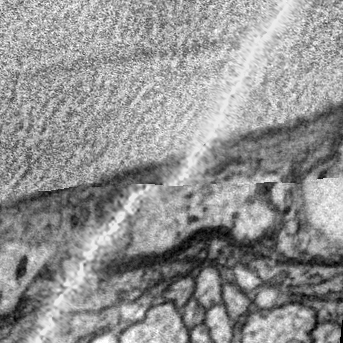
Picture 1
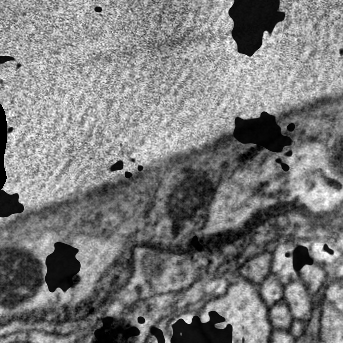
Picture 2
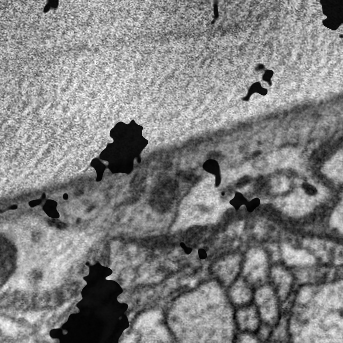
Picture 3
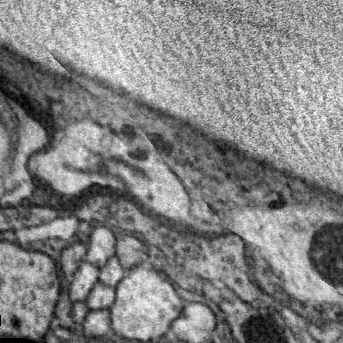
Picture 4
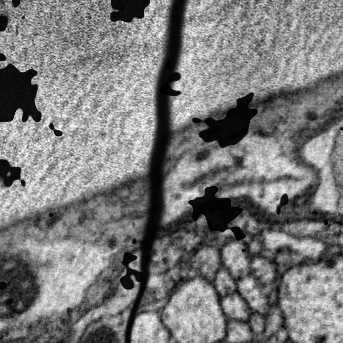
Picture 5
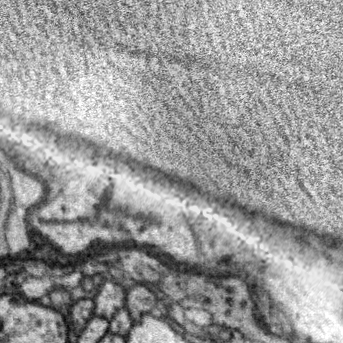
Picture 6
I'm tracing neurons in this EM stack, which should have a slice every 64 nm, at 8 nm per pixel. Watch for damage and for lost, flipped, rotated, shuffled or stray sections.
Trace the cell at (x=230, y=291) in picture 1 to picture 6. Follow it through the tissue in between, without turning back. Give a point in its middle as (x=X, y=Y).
(x=82, y=311)

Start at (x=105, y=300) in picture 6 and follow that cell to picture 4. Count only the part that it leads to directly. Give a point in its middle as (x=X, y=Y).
(x=102, y=245)

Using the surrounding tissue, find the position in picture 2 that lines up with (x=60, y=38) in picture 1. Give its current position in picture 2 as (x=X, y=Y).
(x=96, y=28)

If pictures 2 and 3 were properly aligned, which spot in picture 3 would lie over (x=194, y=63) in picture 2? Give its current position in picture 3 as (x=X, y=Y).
(x=180, y=59)

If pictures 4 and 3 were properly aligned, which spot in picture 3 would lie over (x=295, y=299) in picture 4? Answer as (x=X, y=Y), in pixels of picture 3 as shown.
(x=53, y=294)

